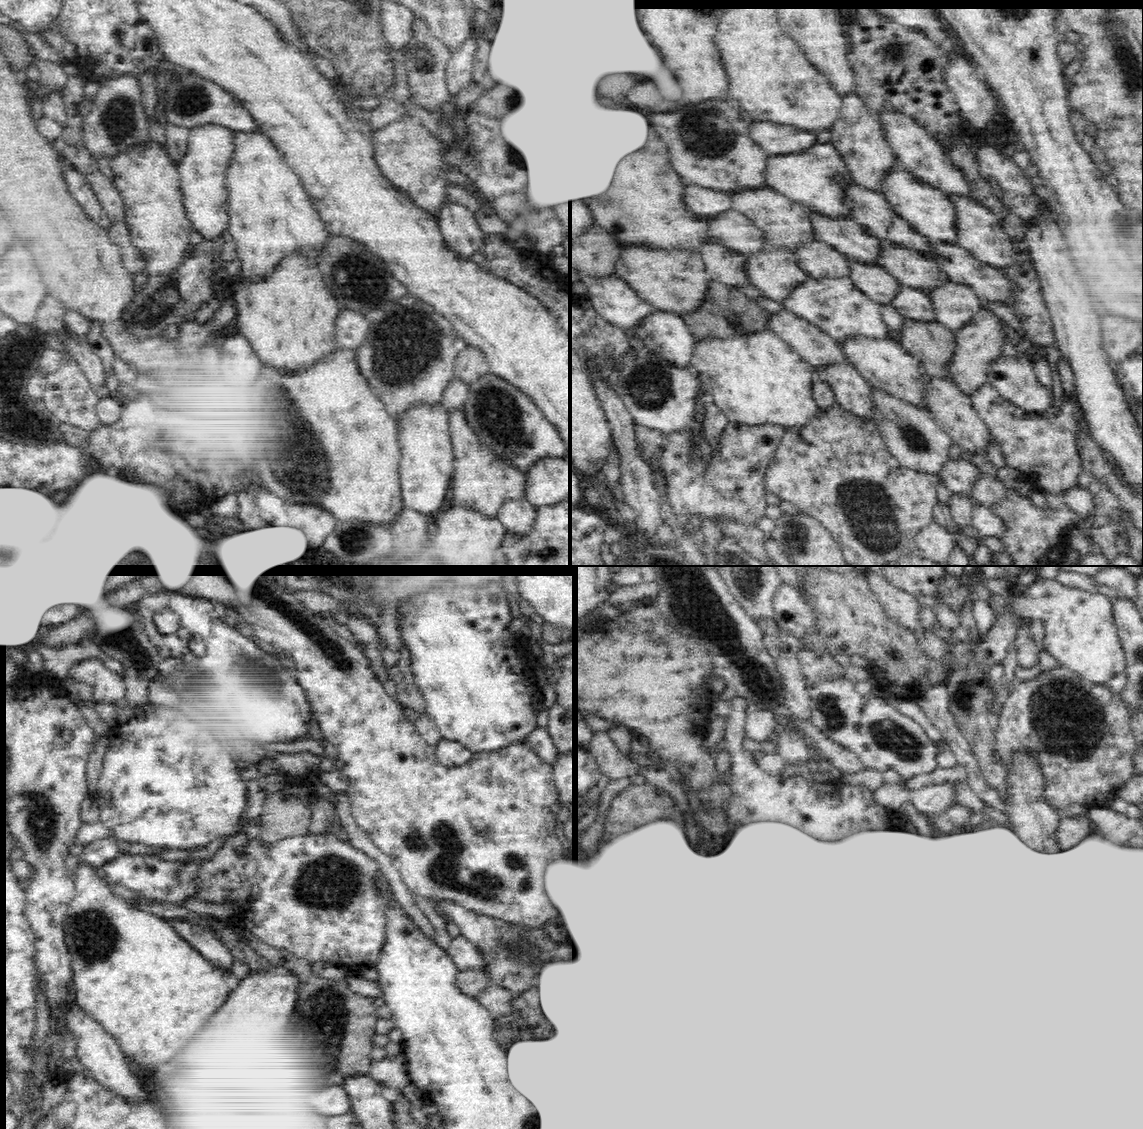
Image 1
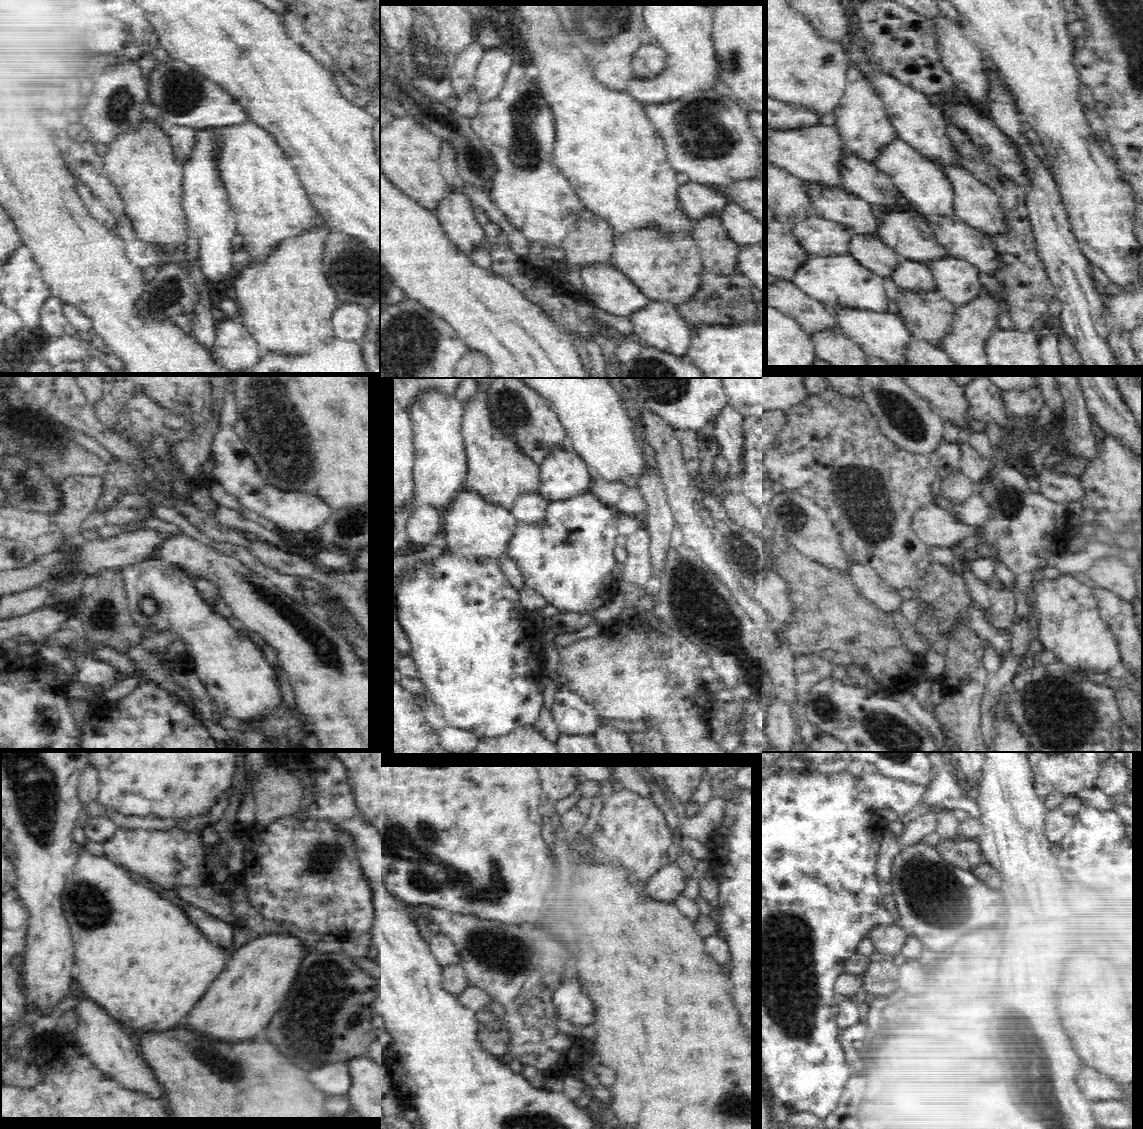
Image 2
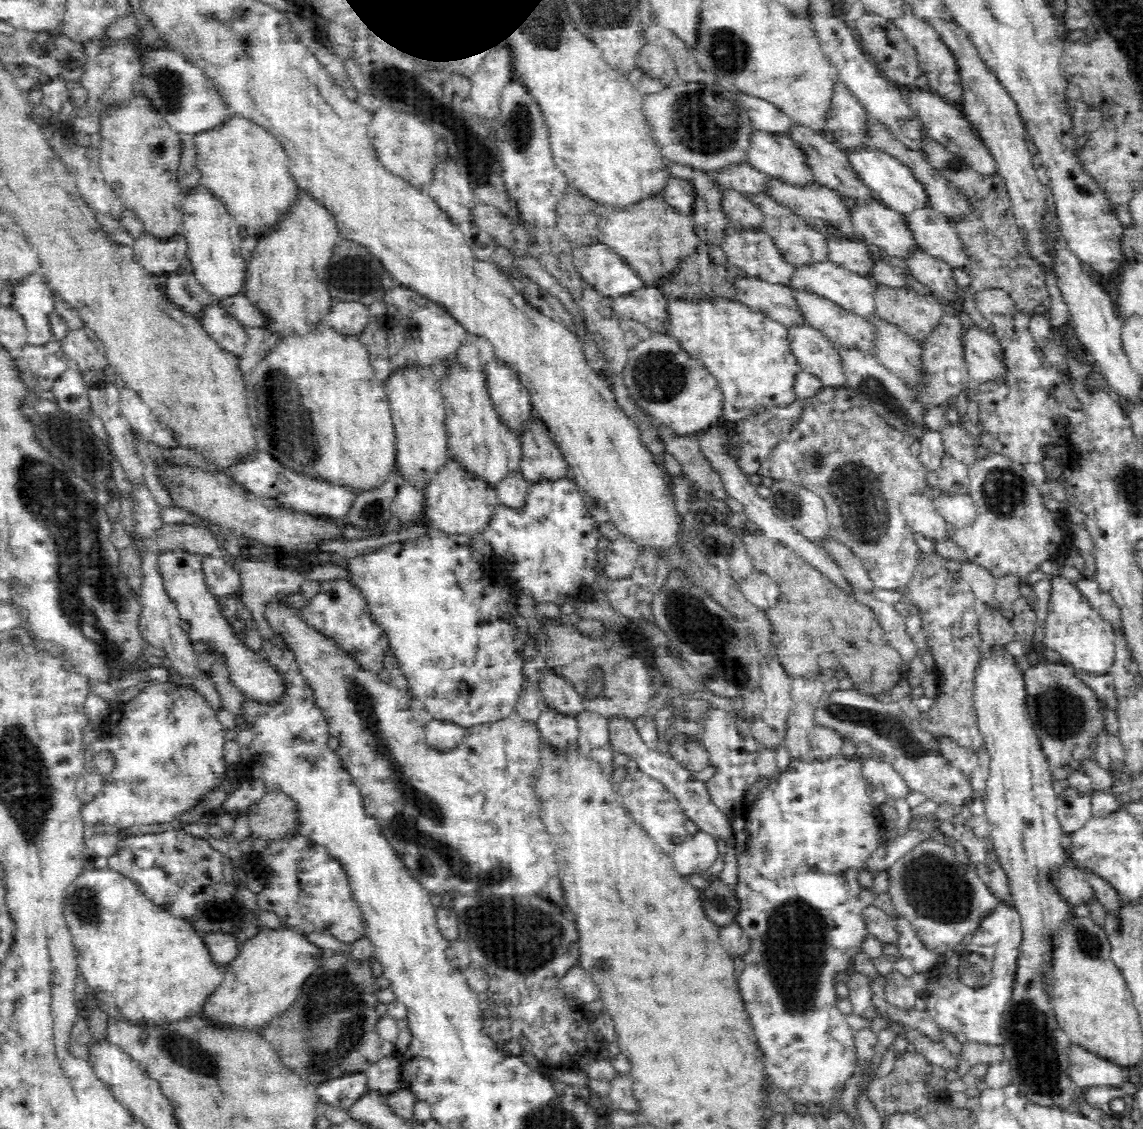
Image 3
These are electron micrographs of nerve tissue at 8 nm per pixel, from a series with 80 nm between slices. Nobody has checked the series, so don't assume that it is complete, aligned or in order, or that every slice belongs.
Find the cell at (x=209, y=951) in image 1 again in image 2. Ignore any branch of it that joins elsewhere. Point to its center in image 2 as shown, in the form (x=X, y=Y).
(x=219, y=932)

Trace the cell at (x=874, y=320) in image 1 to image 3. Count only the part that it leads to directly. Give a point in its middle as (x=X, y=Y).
(x=848, y=290)

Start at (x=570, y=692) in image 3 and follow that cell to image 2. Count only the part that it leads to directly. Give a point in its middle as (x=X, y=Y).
(x=574, y=717)

